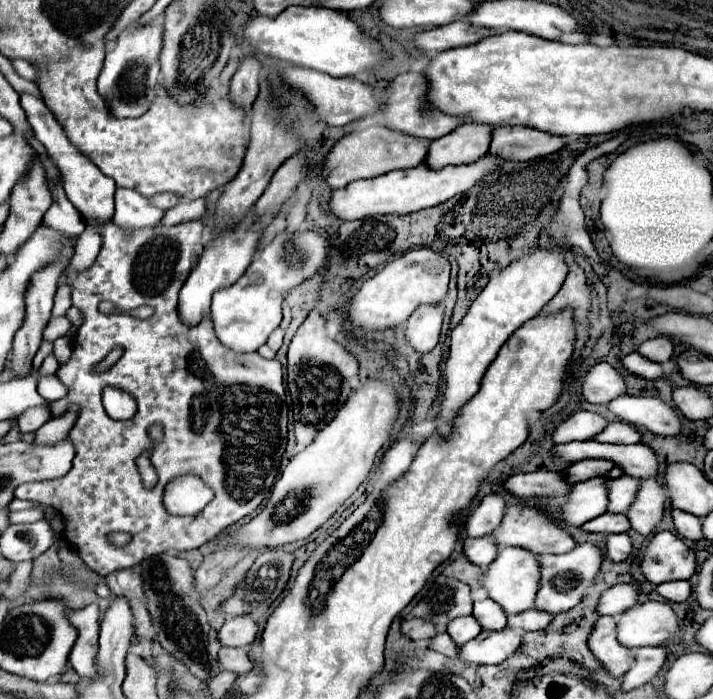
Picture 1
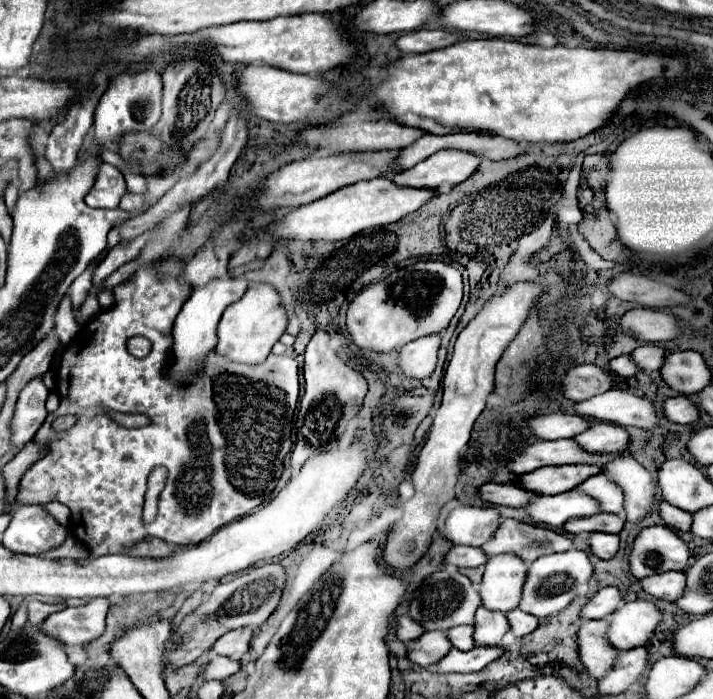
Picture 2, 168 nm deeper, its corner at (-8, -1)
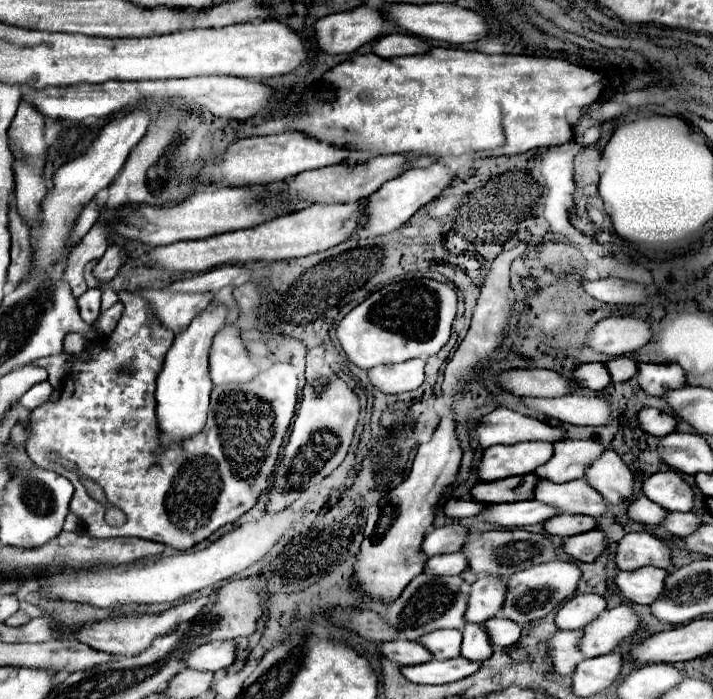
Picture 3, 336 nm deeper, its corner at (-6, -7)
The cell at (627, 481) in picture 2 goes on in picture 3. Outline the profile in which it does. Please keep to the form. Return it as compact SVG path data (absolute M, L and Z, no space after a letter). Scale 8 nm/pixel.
M607 449L589 469L587 481L611 505L627 505L633 499L633 473L617 451Z

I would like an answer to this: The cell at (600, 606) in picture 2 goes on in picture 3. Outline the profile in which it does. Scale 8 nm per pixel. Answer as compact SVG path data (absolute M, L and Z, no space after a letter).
M573 595L557 613L555 623L559 629L583 629L607 609L607 601L601 595Z

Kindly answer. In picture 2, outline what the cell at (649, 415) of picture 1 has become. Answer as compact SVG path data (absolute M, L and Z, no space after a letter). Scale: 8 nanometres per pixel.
M609 389L603 395L595 395L591 399L575 403L575 411L581 417L593 417L623 427L633 425L651 429L657 425L657 415L651 401L621 389Z

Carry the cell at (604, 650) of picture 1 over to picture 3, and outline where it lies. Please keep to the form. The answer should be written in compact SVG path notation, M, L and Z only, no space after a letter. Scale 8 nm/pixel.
M557 631L553 639L549 641L551 657L553 657L553 667L561 675L573 675L577 665L585 659L579 641L583 637L583 631Z

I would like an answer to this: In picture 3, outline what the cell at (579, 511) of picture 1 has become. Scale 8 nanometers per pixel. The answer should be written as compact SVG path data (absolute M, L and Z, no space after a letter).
M533 499L533 501L489 505L489 509L485 509L485 513L481 513L479 517L489 523L497 523L501 527L527 527L537 523L543 525L545 521L549 521L559 513L561 511L557 507Z

